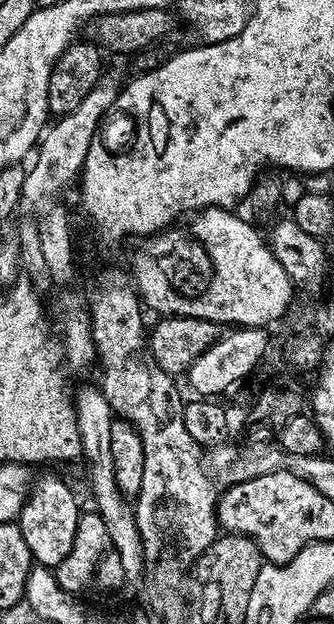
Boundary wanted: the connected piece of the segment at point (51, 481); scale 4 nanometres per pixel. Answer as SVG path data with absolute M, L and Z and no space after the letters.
M45 475L34 482L17 524L34 560L40 566L54 569L69 555L80 514L81 507L75 499L74 493L61 478L55 475Z

